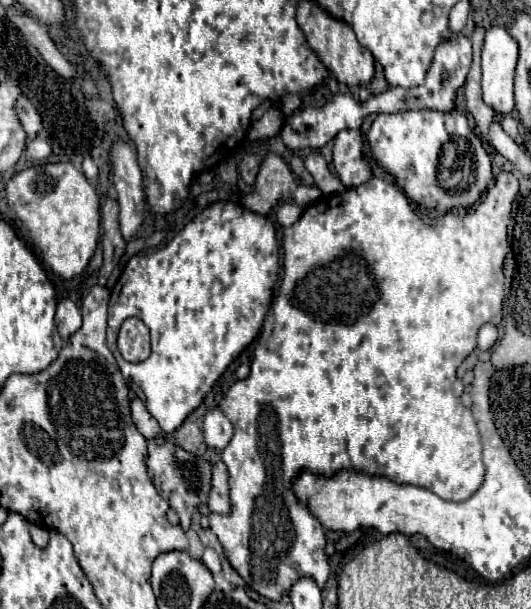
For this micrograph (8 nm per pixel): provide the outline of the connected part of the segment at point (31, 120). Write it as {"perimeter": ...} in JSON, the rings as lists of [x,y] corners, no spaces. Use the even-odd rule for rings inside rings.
{"perimeter":[[[20,96],[20,100],[16,100],[16,116],[24,126],[28,138],[34,138],[42,132],[42,118],[26,96]]]}

